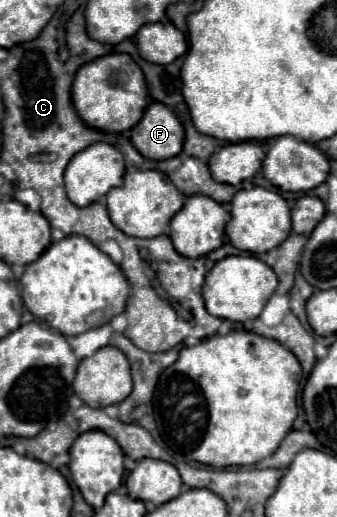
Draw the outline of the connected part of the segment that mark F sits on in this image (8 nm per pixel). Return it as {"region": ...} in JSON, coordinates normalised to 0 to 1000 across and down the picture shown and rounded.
{"region":[[[445,199],[427,226],[392,250],[392,280],[421,304],[481,311],[522,304],[540,292],[546,246],[522,230],[516,215],[475,199]]]}

